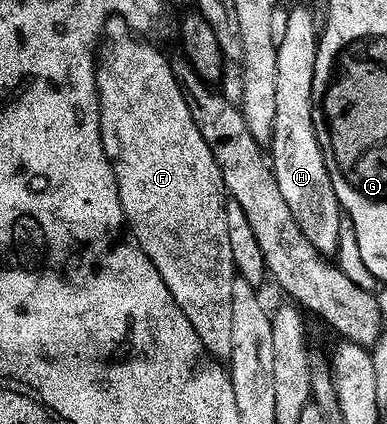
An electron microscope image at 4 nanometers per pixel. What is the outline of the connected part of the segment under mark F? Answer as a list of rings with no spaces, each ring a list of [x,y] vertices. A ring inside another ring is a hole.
[[[110,17],[105,20],[103,28],[103,38],[99,43],[99,50],[95,55],[97,65],[97,96],[99,97],[99,113],[101,114],[101,140],[103,149],[109,158],[109,164],[113,166],[115,181],[119,189],[119,201],[125,214],[125,221],[128,230],[133,230],[132,238],[136,240],[145,255],[155,265],[159,277],[163,277],[163,285],[171,293],[175,305],[191,321],[191,329],[199,337],[199,341],[205,350],[218,361],[228,360],[231,353],[231,289],[235,278],[231,244],[228,240],[227,217],[225,216],[225,200],[227,192],[225,182],[221,176],[221,167],[217,164],[217,157],[213,155],[212,149],[208,147],[203,136],[199,133],[199,128],[192,120],[191,111],[185,100],[181,83],[177,79],[177,72],[174,65],[165,60],[165,55],[161,51],[156,51],[149,43],[144,43],[142,36],[134,32],[132,27],[125,24],[125,20],[120,17]]]

